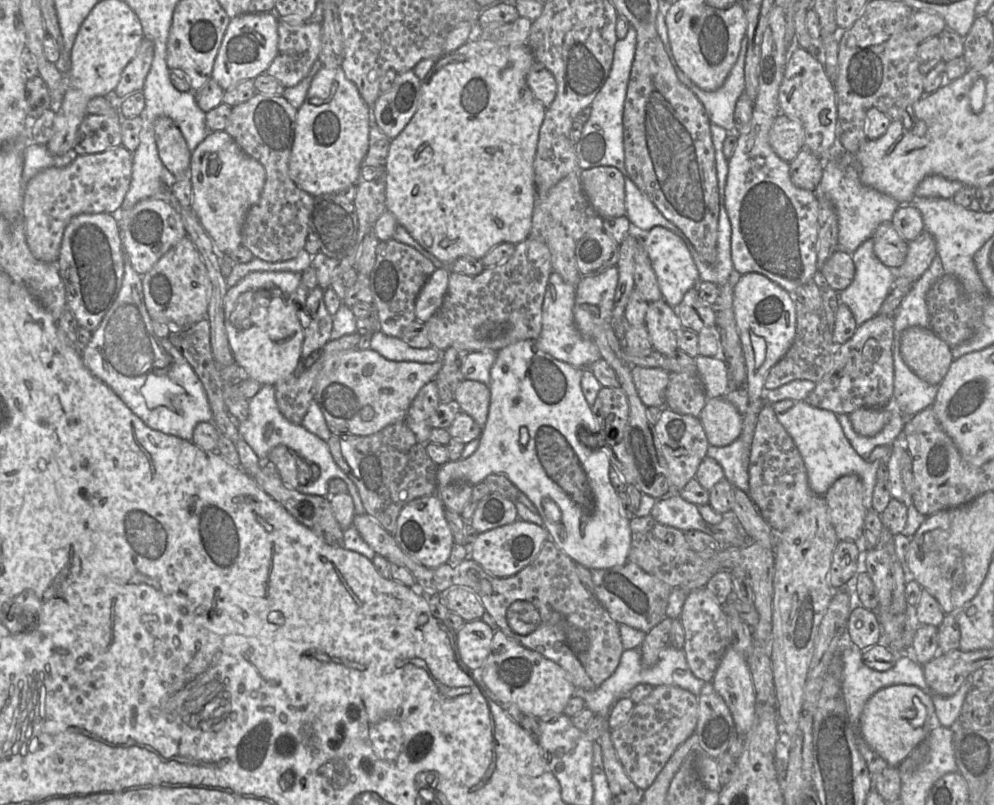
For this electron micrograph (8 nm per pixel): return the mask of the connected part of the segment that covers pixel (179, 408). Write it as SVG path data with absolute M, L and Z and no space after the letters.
M125 255L124 260L124 278L119 294L104 316L102 322L98 328L92 332L92 338L87 346L84 348L78 348L80 350L81 358L85 366L91 371L91 373L105 383L113 392L124 402L124 404L135 414L137 415L148 427L161 431L165 434L174 435L181 439L191 441L193 438L194 428L198 423L201 422L212 422L213 414L207 398L206 391L203 387L203 384L191 365L185 359L185 357L177 350L177 348L169 341L167 338L158 337L152 325L152 318L150 317L148 310L146 308L144 300L144 292L142 285L142 276L138 274L132 267L129 259Z

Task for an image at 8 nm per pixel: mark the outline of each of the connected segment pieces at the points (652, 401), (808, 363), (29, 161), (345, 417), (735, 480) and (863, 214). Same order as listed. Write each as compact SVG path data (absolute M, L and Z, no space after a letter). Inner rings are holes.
M643 366L631 367L631 373L643 404L646 407L665 407L665 392L670 373L663 369Z
M794 300L796 309L796 333L786 354L769 370L764 386L768 389L780 387L797 379L820 381L832 366L836 345L832 332L828 330L820 316L820 311L813 311L801 301Z
M29 142L24 150L24 167L22 172L22 183L25 185L38 172L49 167L65 167L78 156L74 152L64 155L53 155L45 145Z
M353 349L334 355L324 363L316 378L314 400L333 435L371 435L390 424L405 421L420 389L435 379L442 366L442 354L434 363L419 363L390 361L371 349Z
M738 437L726 446L709 445L706 456L715 459L723 469L724 477L749 495L749 461L751 445Z
M835 147L832 158L825 159L823 175L815 190L827 196L836 208L838 218L838 249L853 253L865 240L872 237L875 229L884 222L890 222L900 203L889 195L864 185L859 178L857 169L853 165L853 155L842 147Z

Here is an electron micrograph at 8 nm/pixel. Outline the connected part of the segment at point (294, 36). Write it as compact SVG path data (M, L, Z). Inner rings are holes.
M279 18L278 53L266 71L285 89L296 86L308 75L321 50L321 23L294 24L293 20Z

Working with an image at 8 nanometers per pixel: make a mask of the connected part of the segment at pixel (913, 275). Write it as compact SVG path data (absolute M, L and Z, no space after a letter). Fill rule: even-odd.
M924 230L914 240L908 242L908 252L904 263L895 271L896 278L917 280L930 266L937 255L933 236Z

